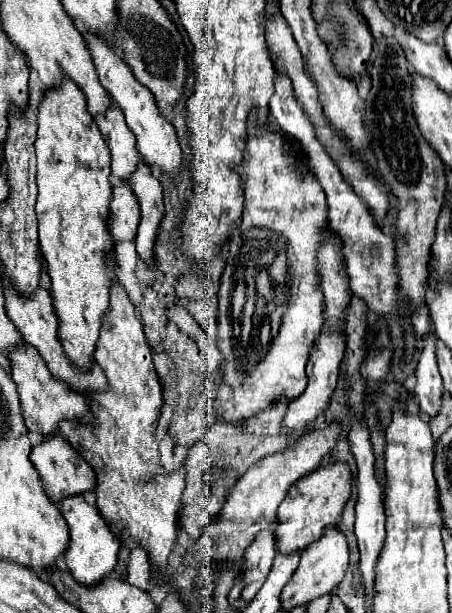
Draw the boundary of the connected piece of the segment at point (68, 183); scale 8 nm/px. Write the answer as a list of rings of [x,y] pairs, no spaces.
[[[66,79],[60,89],[46,91],[44,105],[40,105],[38,113],[36,139],[40,251],[48,263],[52,281],[50,297],[58,317],[58,339],[68,359],[76,361],[82,371],[94,367],[92,357],[102,329],[100,315],[106,315],[110,285],[118,279],[114,239],[108,227],[112,201],[108,149],[112,153],[112,175],[120,181],[128,181],[140,163],[140,153],[124,121],[124,113],[118,107],[110,107],[94,121],[86,109],[84,93],[70,79]]]

